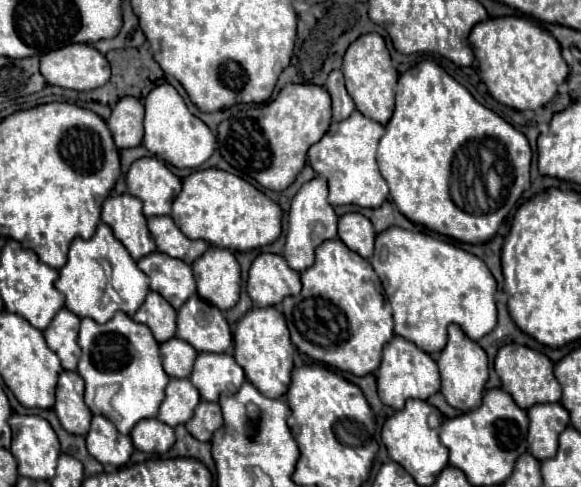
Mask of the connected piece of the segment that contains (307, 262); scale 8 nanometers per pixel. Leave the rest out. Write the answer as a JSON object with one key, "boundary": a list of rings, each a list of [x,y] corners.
{"boundary":[[[314,177],[306,181],[296,197],[292,199],[290,207],[290,219],[288,219],[288,233],[286,233],[286,245],[284,245],[284,259],[288,261],[290,269],[304,271],[314,263],[314,249],[326,241],[336,237],[336,213],[334,207],[328,203],[328,185],[324,177]]]}

